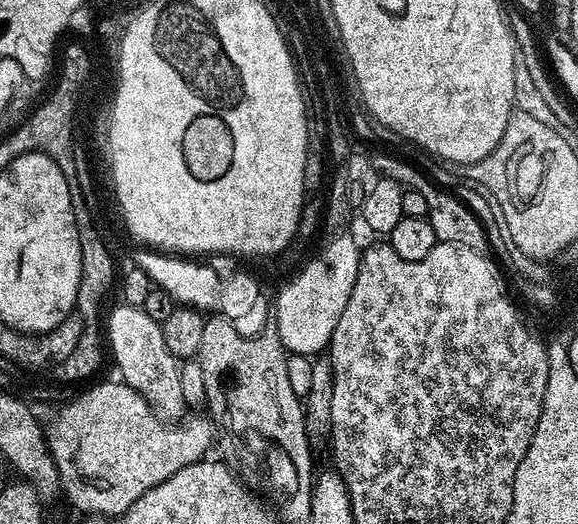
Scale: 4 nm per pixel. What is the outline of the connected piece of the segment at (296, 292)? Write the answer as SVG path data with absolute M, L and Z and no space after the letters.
M339 233L319 252L315 251L283 283L285 285L275 299L275 331L279 334L276 335L277 341L284 351L292 355L315 357L331 346L333 329L337 329L337 321L341 321L349 293L353 293L353 281L357 281L361 254L361 247L355 244L354 237L343 234L347 233Z

